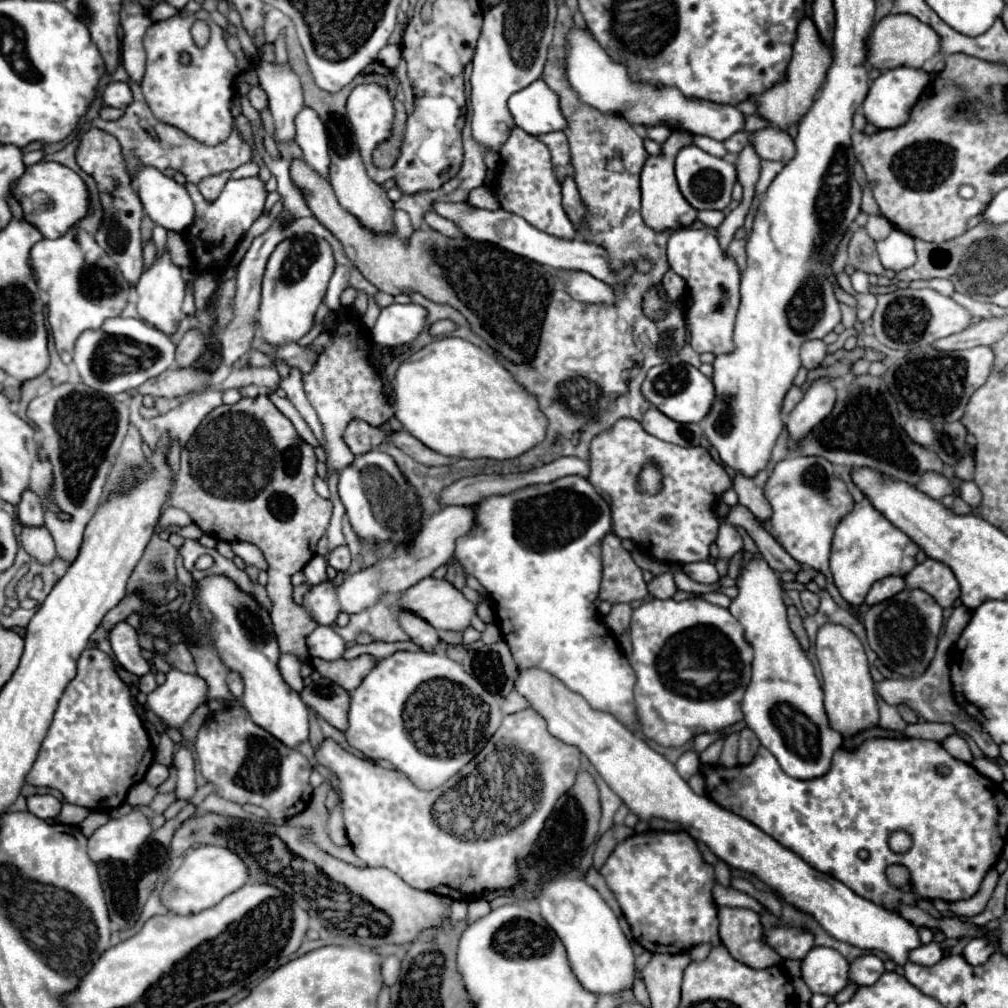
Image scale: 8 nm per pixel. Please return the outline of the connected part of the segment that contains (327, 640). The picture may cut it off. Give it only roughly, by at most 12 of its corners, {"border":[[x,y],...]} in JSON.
{"border":[[317,626],[307,636],[313,658],[339,660],[343,638],[329,626]]}

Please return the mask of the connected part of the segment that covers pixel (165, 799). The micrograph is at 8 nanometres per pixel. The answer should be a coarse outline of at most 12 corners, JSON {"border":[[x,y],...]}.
{"border":[[175,792],[157,794],[151,802],[151,810],[161,814],[177,798]]}

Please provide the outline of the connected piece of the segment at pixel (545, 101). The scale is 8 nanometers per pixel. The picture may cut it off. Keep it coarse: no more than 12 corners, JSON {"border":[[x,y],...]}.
{"border":[[543,80],[511,94],[515,124],[527,134],[565,128],[559,100]]}

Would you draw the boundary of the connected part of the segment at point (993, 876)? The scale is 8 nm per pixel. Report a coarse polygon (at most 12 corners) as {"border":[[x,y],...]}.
{"border":[[991,868],[969,900],[949,904],[955,916],[981,914],[993,894],[999,872]]}

